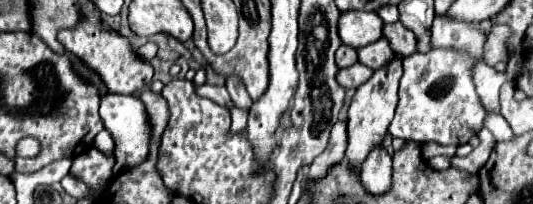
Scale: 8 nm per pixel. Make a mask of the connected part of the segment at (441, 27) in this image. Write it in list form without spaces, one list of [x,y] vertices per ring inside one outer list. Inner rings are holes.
[[[447,16],[433,20],[431,48],[457,48],[479,60],[483,56],[483,40],[485,34],[479,30],[479,24],[467,26],[465,22],[455,22]]]

